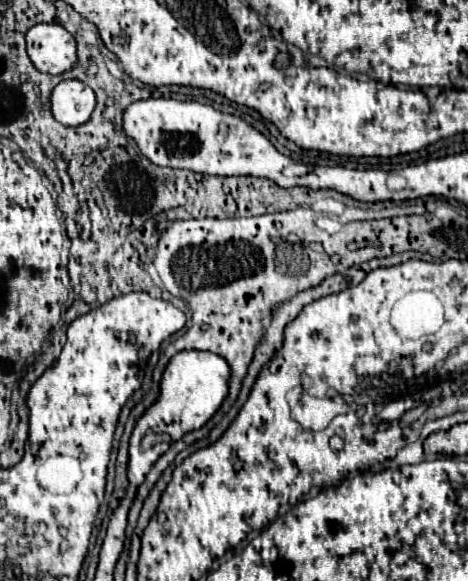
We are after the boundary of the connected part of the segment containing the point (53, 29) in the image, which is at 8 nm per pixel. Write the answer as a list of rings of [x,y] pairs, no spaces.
[[[38,23],[26,31],[26,49],[34,67],[58,75],[76,63],[74,37],[56,23]]]

